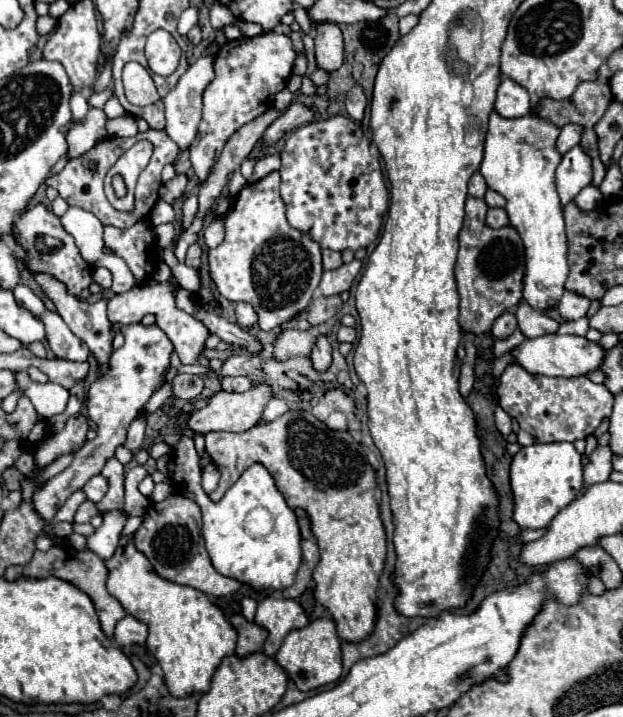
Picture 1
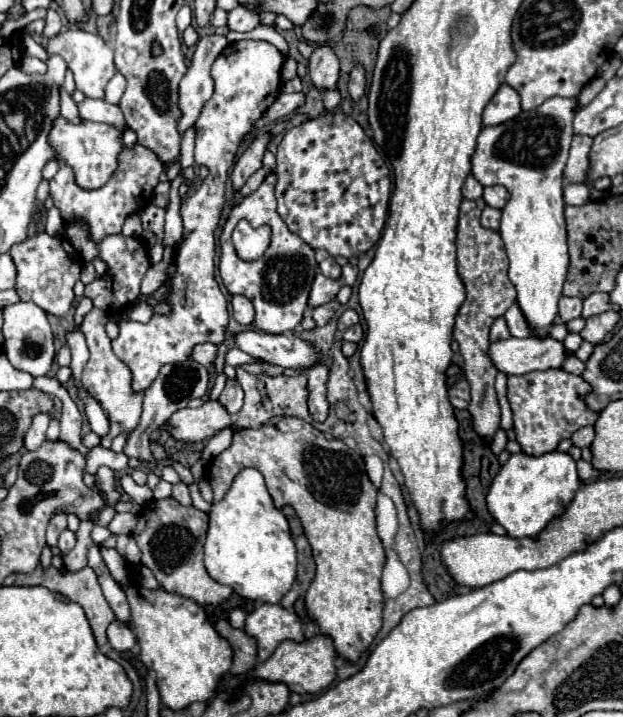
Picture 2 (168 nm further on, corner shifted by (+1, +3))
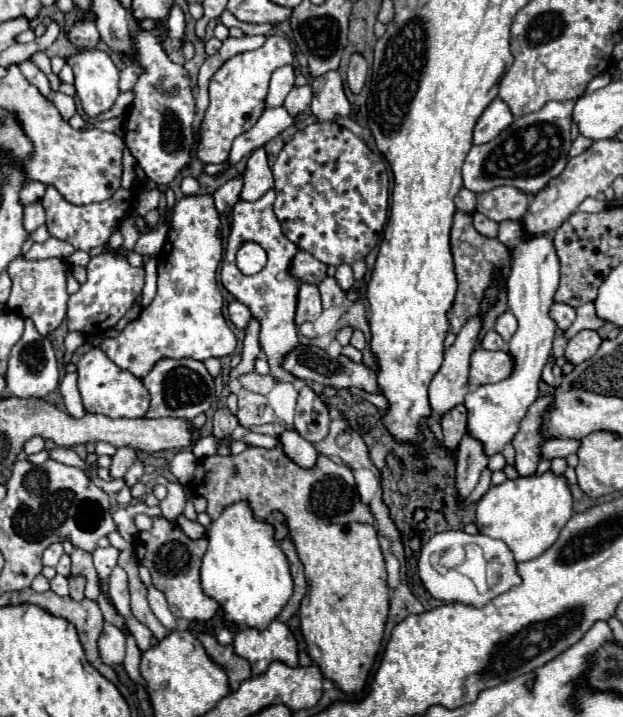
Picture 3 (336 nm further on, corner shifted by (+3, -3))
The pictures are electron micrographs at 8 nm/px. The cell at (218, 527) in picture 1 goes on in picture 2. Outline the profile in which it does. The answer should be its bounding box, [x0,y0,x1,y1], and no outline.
[205,469,297,603]

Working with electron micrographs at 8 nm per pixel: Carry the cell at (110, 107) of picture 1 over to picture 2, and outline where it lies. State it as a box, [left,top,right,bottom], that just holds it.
[105,73,127,103]

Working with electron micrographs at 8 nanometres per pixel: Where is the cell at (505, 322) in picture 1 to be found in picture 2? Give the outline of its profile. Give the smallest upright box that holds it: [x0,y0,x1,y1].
[491,317,509,341]

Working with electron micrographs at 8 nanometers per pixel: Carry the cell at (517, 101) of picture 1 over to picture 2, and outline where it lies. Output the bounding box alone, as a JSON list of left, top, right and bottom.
[483,83,521,127]

